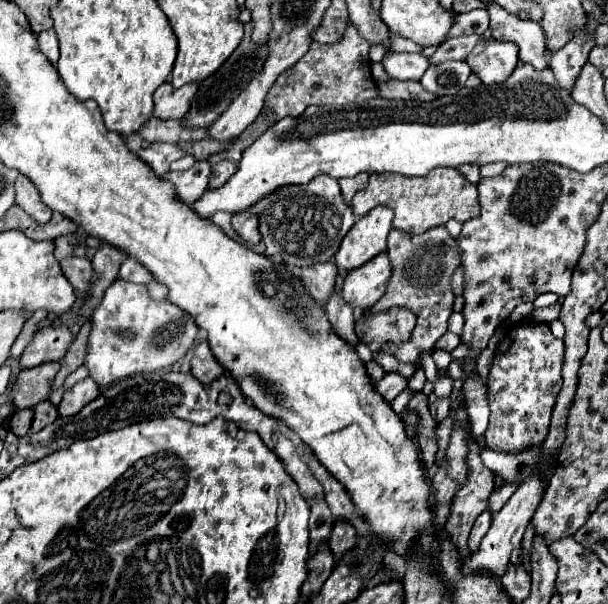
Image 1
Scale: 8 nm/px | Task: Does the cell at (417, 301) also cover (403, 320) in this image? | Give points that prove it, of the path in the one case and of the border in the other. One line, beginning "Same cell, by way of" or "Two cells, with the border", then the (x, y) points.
Two cells, with the border (386, 311), (389, 311), (391, 308), (412, 310), (412, 313), (416, 316), (416, 324), (413, 326), (412, 334), (409, 334), (408, 339)

